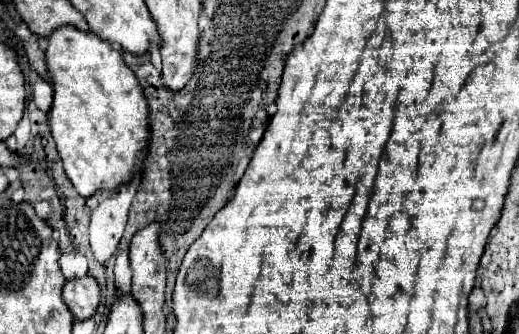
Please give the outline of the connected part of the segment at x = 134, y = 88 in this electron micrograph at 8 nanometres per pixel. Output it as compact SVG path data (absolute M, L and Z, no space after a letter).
M61 25L47 37L45 61L53 81L53 105L47 113L47 123L69 181L83 197L89 197L99 189L119 189L119 185L133 177L137 159L145 153L149 143L149 109L137 77L125 65L121 53L115 51L111 43L101 39L99 33L79 31L73 25Z

